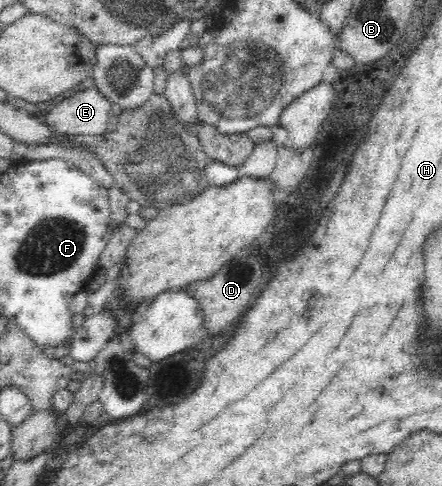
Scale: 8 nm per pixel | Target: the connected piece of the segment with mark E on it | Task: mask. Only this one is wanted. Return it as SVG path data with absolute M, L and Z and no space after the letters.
M95 88L77 91L54 105L45 116L45 123L61 134L101 135L113 103Z

